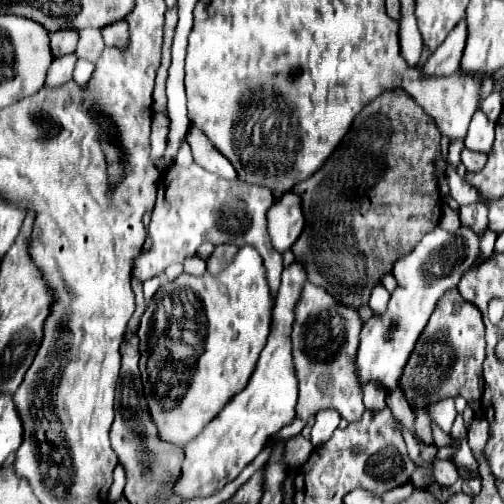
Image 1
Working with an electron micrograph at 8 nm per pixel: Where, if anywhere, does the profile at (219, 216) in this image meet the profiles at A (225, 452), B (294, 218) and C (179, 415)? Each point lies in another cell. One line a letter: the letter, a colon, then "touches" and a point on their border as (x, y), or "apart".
A: touches (279, 282)
B: touches (267, 229)
C: touches (263, 265)

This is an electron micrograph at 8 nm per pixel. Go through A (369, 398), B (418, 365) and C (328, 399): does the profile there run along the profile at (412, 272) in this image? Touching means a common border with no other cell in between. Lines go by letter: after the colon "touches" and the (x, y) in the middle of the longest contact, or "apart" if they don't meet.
A: touches (376, 380)
B: touches (421, 332)
C: touches (357, 354)

